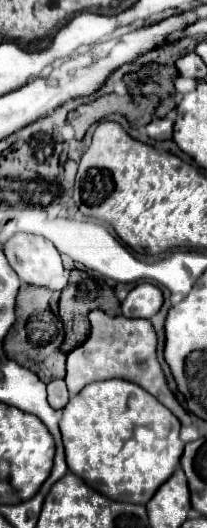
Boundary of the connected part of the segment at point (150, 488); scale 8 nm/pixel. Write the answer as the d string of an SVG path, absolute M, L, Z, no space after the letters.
M119 378L85 386L63 408L59 428L69 470L99 494L119 502L147 504L155 490L175 472L185 448L179 438L179 418L147 390Z

